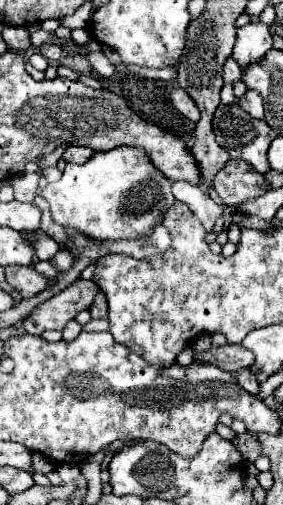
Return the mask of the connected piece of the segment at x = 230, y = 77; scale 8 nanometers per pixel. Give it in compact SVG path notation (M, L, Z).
M227 59L225 61L223 79L225 79L225 83L231 83L231 85L235 85L237 81L241 81L241 67L233 59Z

